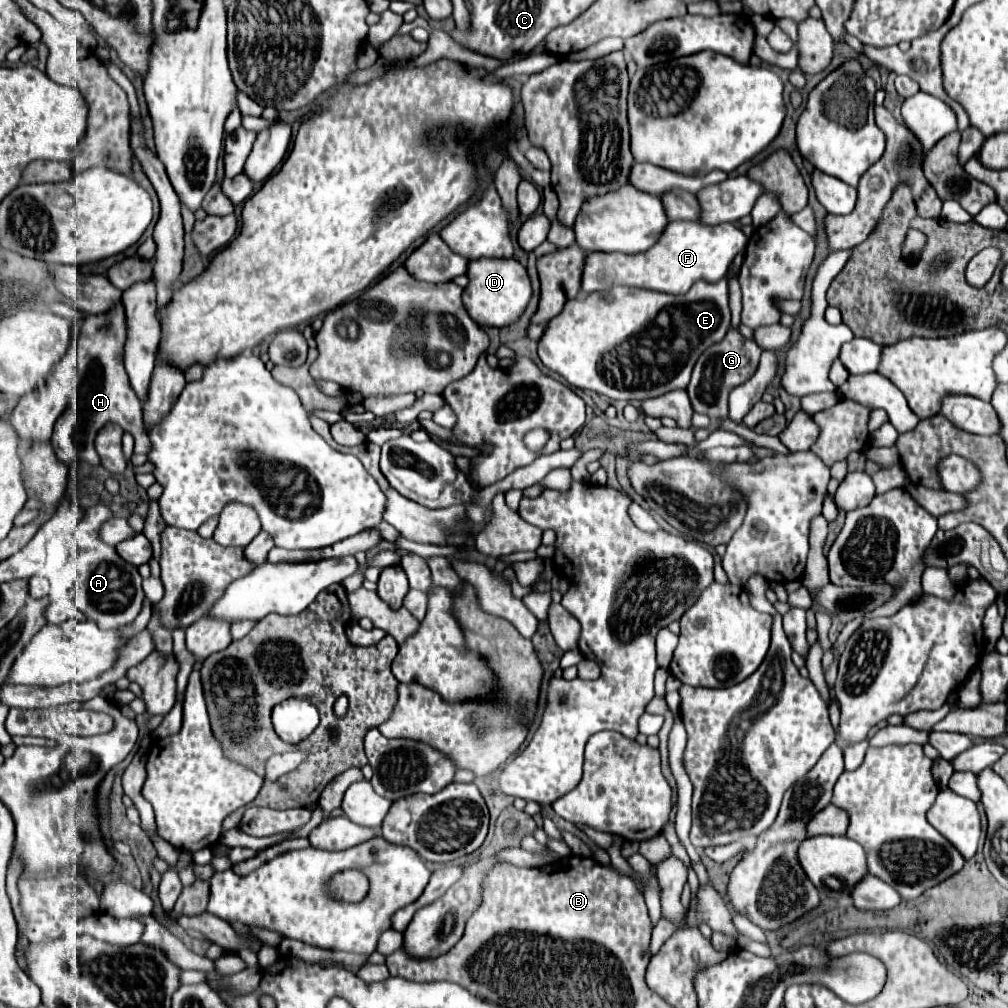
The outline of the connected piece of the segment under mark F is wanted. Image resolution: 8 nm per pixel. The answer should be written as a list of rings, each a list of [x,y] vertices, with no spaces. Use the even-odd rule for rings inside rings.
[[[669,221],[667,229],[661,233],[659,241],[643,251],[643,253],[587,253],[587,261],[583,261],[581,275],[581,291],[591,293],[599,289],[611,289],[615,285],[641,287],[671,295],[683,295],[691,289],[691,285],[699,279],[715,283],[725,273],[729,263],[737,253],[741,253],[747,245],[745,233],[733,223],[721,225],[701,225],[697,221]]]

